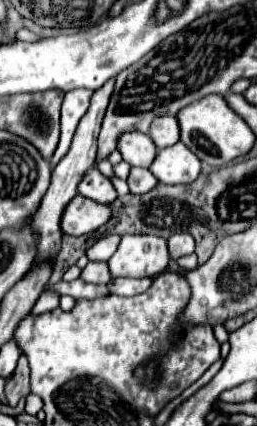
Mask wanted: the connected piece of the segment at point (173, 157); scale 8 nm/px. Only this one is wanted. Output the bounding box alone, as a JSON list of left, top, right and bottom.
[151,142,201,184]

